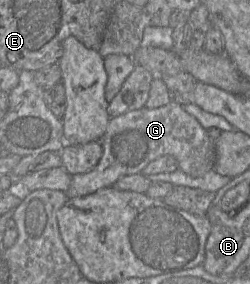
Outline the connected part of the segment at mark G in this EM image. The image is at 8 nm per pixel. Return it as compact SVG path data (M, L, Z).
M175 100L155 109L144 106L110 118L100 143L102 157L91 170L72 175L70 186L65 192L68 199L111 187L123 176L141 173L146 165L163 155L173 156L178 162L178 168L193 178L214 169L215 141L198 120Z

